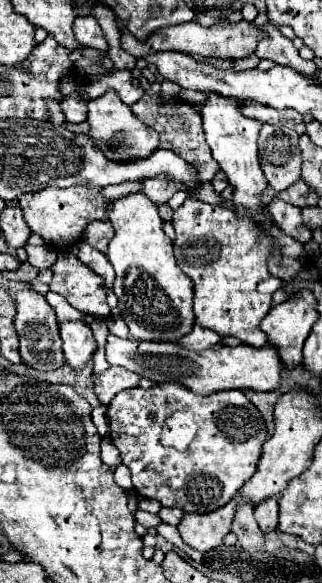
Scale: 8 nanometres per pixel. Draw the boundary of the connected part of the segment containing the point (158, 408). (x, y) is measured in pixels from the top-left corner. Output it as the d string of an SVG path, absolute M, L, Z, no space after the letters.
M156 384L148 390L128 388L116 394L108 406L110 440L120 450L122 462L132 472L132 484L142 498L154 498L162 506L206 514L224 506L254 476L262 446L268 440L260 410L242 390L198 396L182 384Z

